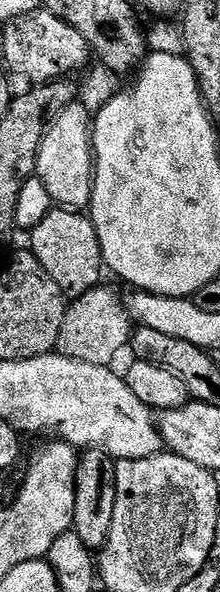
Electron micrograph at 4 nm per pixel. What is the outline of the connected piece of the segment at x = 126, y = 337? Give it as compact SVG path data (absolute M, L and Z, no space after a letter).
M100 284L67 305L56 350L65 358L80 360L84 364L110 366L113 358L129 347L131 337L132 319L126 311L123 295Z

